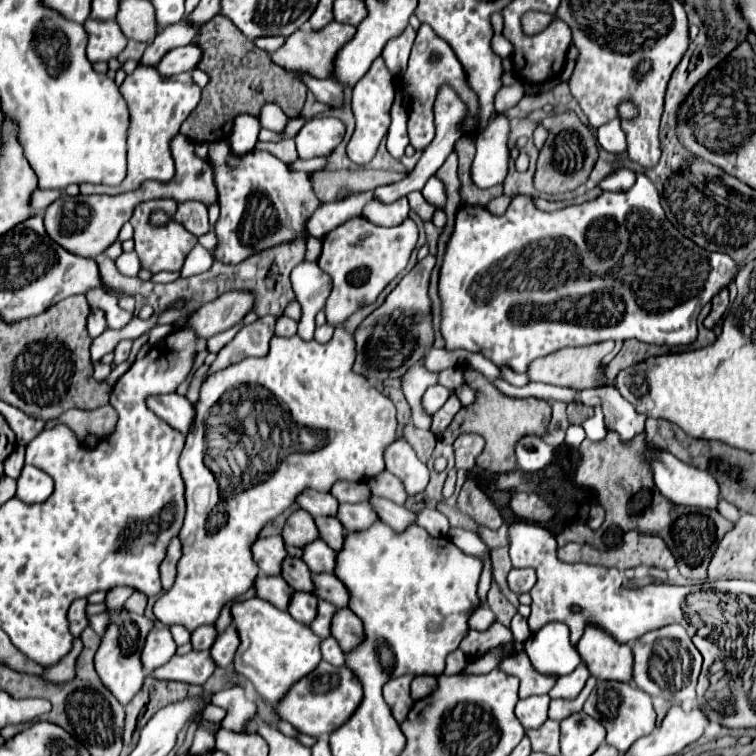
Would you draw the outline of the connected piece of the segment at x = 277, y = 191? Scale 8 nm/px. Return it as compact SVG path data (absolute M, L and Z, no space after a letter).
M226 141L210 143L210 167L220 205L220 219L214 227L220 239L214 251L218 261L236 265L250 253L258 253L258 249L268 249L278 241L292 241L300 235L306 237L306 221L320 207L306 173L292 173L286 163L268 151L252 149L236 155Z

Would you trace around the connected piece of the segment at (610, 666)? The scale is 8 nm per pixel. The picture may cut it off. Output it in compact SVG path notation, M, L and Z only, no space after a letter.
M588 627L578 643L578 653L586 663L590 675L596 679L610 681L632 681L632 649L630 645L620 645L608 633Z

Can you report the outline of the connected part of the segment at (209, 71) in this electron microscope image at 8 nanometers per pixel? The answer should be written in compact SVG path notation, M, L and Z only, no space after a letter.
M216 15L206 21L198 29L196 45L202 51L196 67L210 77L210 83L202 91L202 101L198 109L194 109L190 117L182 123L182 135L190 137L192 141L226 139L236 115L260 115L260 107L268 101L280 105L288 117L298 117L298 113L302 111L308 91L302 79L296 73L274 65L270 61L270 55L258 49L248 37L244 37L228 17Z

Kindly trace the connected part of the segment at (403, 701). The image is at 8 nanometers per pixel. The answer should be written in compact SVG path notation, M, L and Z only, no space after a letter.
M414 674L402 675L398 679L392 679L384 687L384 699L398 723L402 723L406 719L406 713L410 711L410 707L414 703L410 697L410 683L414 677Z

